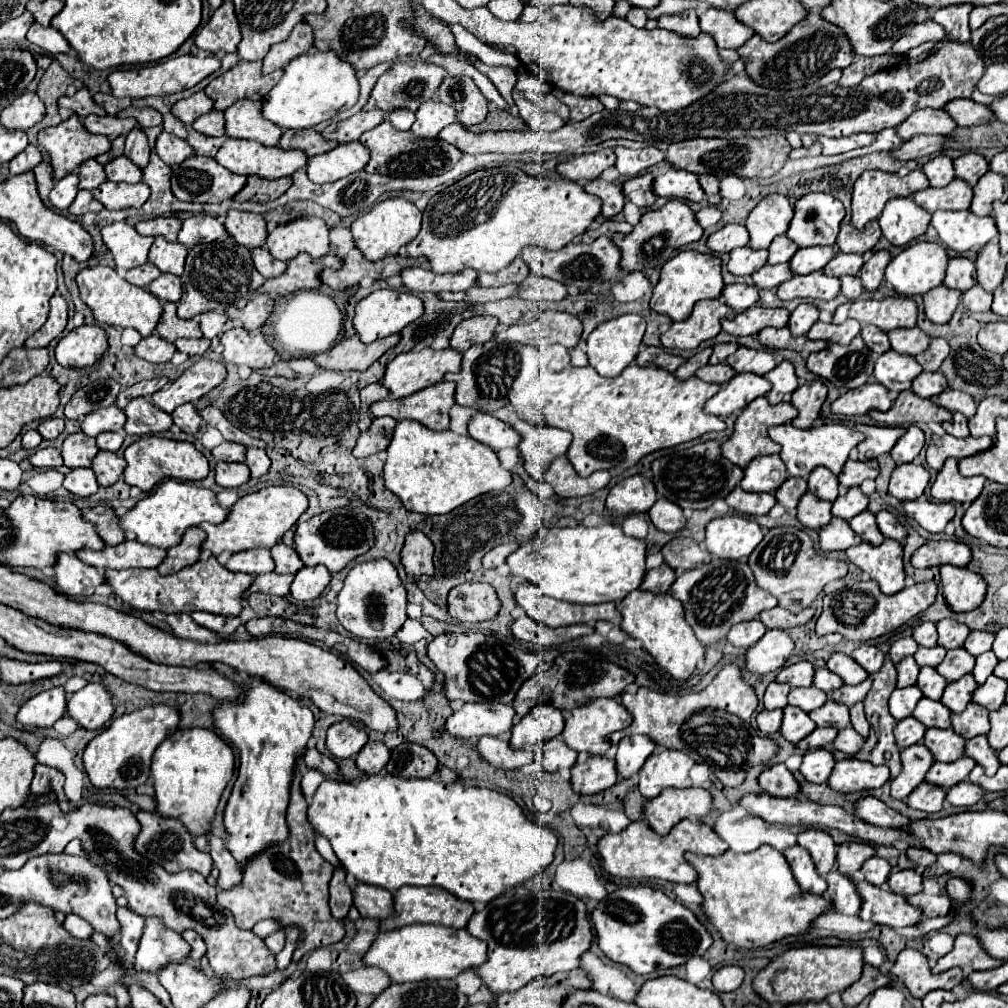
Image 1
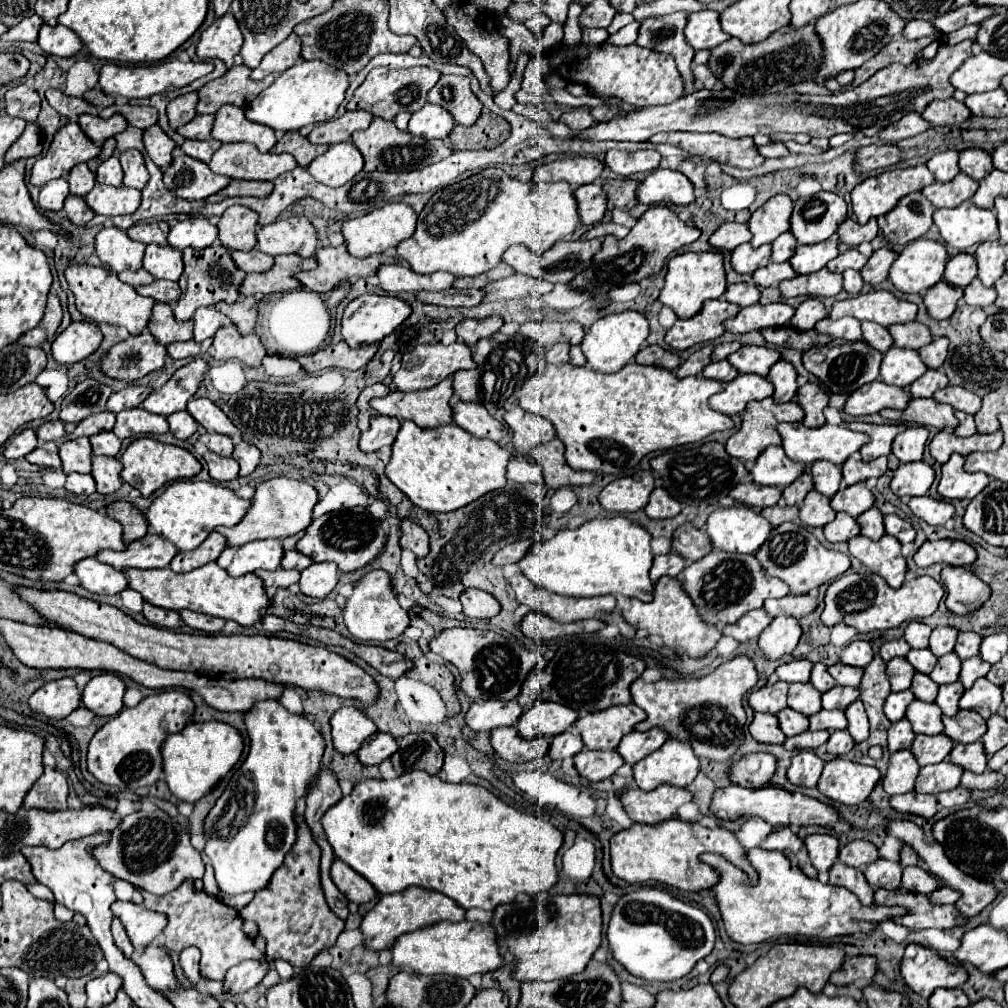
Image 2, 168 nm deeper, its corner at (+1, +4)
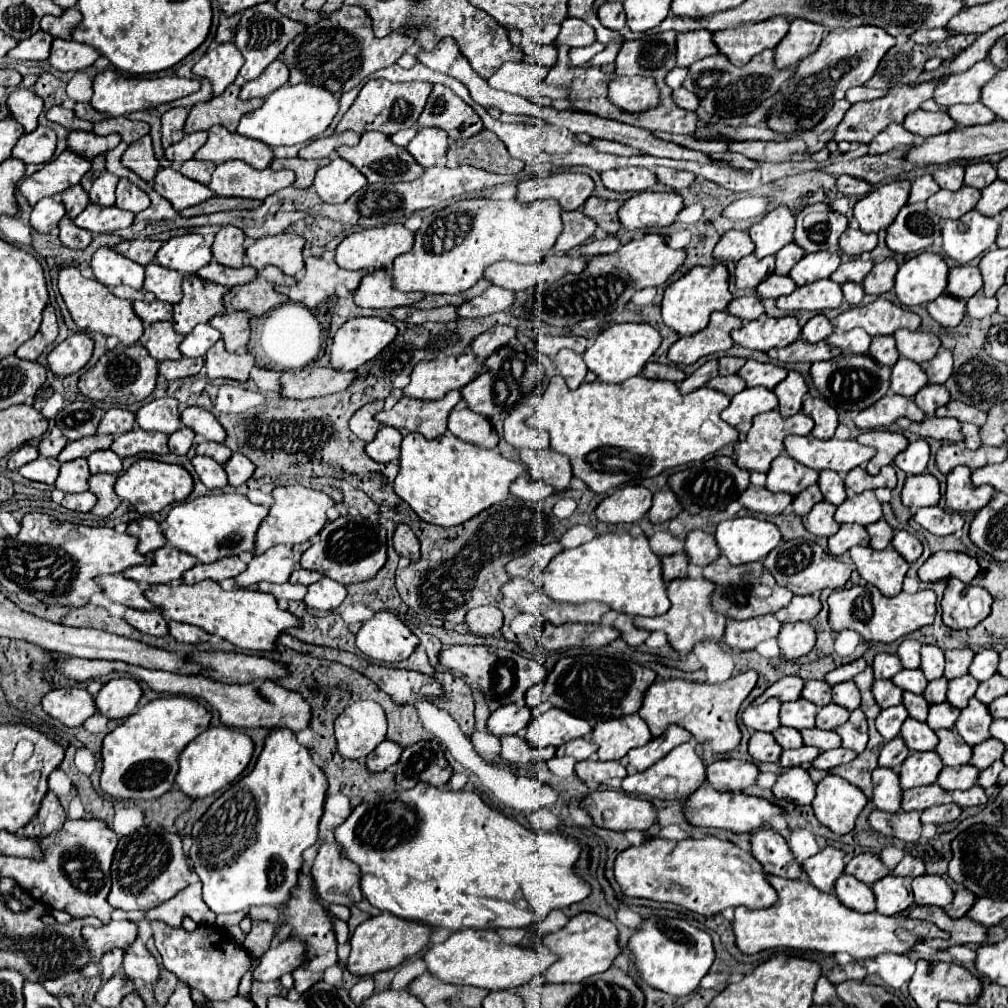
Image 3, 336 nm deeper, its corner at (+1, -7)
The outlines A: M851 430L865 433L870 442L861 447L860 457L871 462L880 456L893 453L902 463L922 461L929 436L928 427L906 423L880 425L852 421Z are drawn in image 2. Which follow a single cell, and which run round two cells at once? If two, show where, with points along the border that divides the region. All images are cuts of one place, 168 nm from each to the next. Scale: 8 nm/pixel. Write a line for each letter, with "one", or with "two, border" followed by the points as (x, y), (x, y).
A: two, border (908, 425), (892, 440), (892, 452)

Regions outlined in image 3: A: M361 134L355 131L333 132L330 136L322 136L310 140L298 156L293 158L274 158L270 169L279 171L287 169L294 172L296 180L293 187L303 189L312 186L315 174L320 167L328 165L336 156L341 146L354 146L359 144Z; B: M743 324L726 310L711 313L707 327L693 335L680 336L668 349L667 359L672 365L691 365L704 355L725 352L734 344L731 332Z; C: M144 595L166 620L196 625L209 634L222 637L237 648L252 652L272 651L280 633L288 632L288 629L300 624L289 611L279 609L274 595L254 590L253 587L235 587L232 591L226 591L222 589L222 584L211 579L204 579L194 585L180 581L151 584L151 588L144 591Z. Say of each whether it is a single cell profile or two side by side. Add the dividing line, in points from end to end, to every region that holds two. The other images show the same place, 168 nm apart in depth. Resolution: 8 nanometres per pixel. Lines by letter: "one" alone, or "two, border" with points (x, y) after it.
A: two, border (298, 156), (303, 158), (331, 158)
B: one
C: one

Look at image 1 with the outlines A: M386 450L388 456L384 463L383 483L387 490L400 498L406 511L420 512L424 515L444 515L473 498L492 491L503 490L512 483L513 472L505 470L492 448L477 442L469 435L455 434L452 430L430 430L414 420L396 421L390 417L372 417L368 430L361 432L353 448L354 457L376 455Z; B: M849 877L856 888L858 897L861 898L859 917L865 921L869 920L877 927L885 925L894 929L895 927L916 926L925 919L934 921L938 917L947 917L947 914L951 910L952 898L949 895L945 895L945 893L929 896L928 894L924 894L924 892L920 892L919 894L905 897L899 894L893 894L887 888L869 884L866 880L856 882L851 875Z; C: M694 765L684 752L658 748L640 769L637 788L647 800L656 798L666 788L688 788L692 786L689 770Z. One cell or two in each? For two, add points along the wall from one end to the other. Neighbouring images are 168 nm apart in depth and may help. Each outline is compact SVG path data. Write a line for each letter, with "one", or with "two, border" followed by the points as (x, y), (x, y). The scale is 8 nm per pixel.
A: two, border (397, 421), (391, 435), (387, 449)
B: two, border (906, 897), (920, 911), (922, 919)
C: one

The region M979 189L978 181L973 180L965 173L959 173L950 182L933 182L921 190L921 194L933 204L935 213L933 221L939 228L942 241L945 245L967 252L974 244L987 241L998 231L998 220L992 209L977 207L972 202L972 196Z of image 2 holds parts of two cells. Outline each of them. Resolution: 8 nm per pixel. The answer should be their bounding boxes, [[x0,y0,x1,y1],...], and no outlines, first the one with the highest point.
[[921,173,979,209],[933,199,998,252]]

